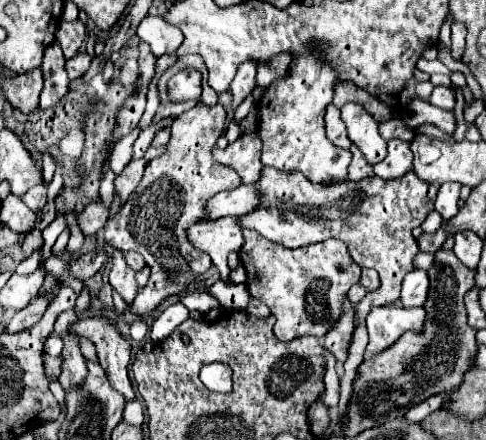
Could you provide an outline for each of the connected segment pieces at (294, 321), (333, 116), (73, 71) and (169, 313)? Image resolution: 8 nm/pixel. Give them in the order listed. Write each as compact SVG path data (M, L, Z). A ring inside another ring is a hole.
M244 229L240 259L248 273L248 293L270 307L276 317L274 335L280 341L292 341L302 335L322 339L338 321L344 295L354 283L360 281L360 267L350 259L346 245L336 239L310 247L288 249L268 241L252 229Z
M330 105L326 109L326 133L328 133L328 139L342 147L342 149L350 149L350 139L346 139L346 127L340 119L340 109L336 109L334 105Z
M80 51L76 57L68 59L68 61L66 61L68 77L70 77L70 79L78 79L80 75L84 75L86 69L90 67L90 61L92 61L92 57L90 57L86 51Z
M176 303L176 305L170 305L154 323L152 323L152 331L150 331L150 337L154 343L160 343L164 337L168 337L182 321L188 319L188 309L182 305L182 303Z

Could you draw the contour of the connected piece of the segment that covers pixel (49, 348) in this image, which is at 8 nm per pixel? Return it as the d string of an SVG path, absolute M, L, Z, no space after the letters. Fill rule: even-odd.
M50 333L48 339L46 339L46 343L44 343L44 353L56 357L60 351L62 351L62 339L56 333Z

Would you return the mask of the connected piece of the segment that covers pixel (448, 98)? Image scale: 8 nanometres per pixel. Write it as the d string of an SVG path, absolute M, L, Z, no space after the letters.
M434 87L434 93L432 93L430 103L432 103L432 105L436 105L436 107L440 107L440 109L454 111L454 105L456 105L456 95L450 95L448 87Z

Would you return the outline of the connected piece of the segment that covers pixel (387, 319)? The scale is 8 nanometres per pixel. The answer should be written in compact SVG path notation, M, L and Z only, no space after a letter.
M376 307L374 311L370 311L370 315L366 317L366 325L368 325L368 347L366 347L366 357L378 355L384 349L388 349L392 343L398 341L398 337L404 331L418 331L424 323L426 311L424 307L412 307L412 309L404 309L404 307Z

